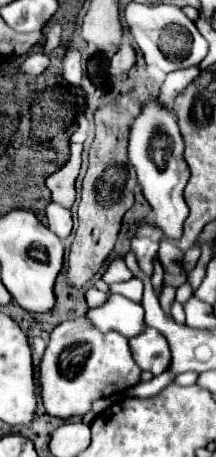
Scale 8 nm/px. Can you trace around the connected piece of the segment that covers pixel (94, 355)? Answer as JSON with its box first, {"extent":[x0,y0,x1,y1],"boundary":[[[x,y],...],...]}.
{"extent":[40,317,142,419],"boundary":[[[78,317],[74,321],[60,323],[50,333],[50,341],[48,341],[48,347],[40,363],[40,395],[44,401],[46,413],[60,417],[60,419],[70,419],[76,415],[82,417],[92,409],[92,403],[96,399],[124,393],[130,387],[134,387],[140,381],[140,373],[142,369],[132,359],[126,337],[122,337],[120,333],[100,333],[86,317]]]}

